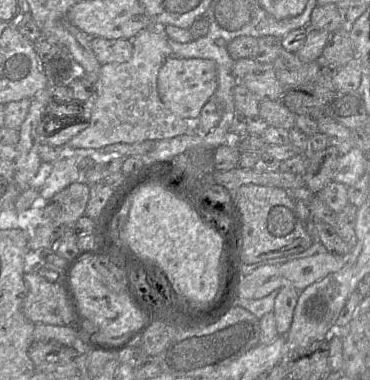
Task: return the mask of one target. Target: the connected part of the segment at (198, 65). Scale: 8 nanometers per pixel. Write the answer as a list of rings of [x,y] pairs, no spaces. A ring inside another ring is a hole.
[[[170,56],[163,63],[157,78],[158,93],[163,104],[177,116],[195,122],[203,106],[212,98],[218,85],[214,60]]]

